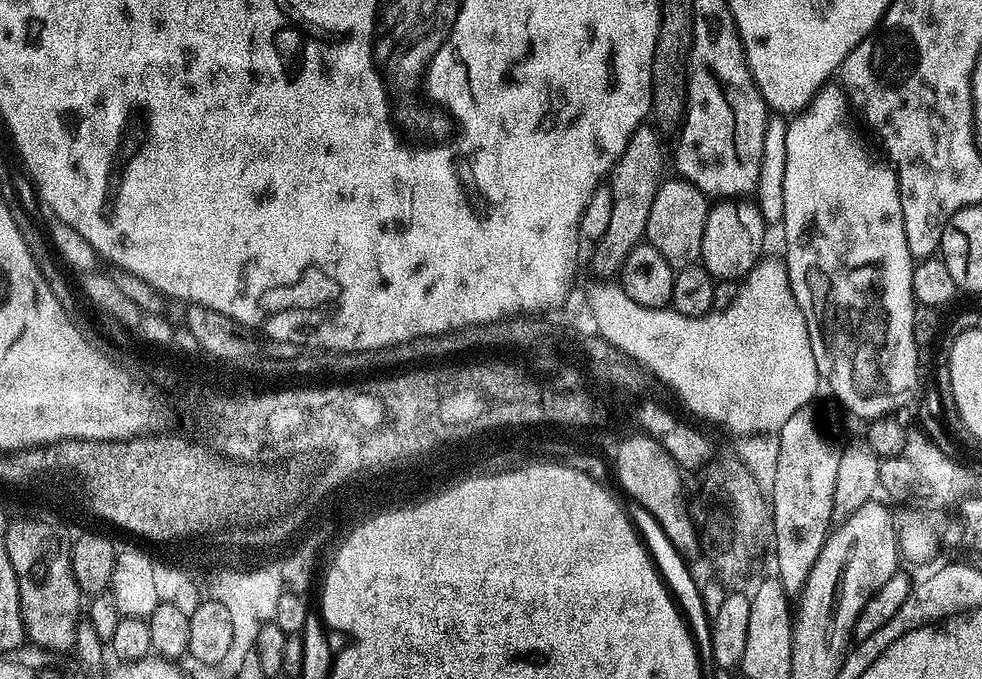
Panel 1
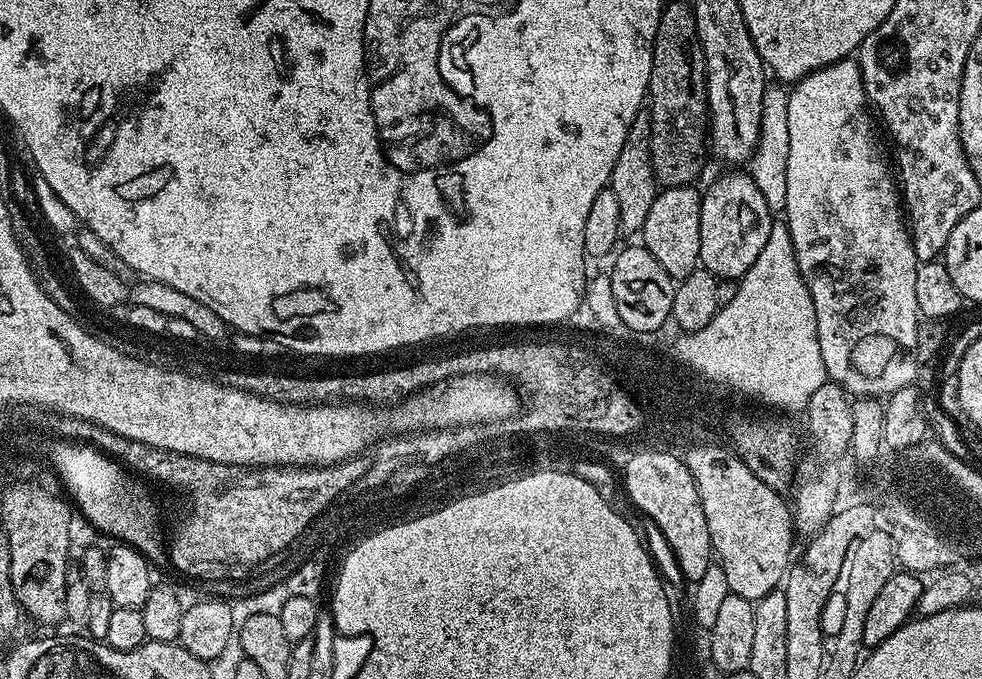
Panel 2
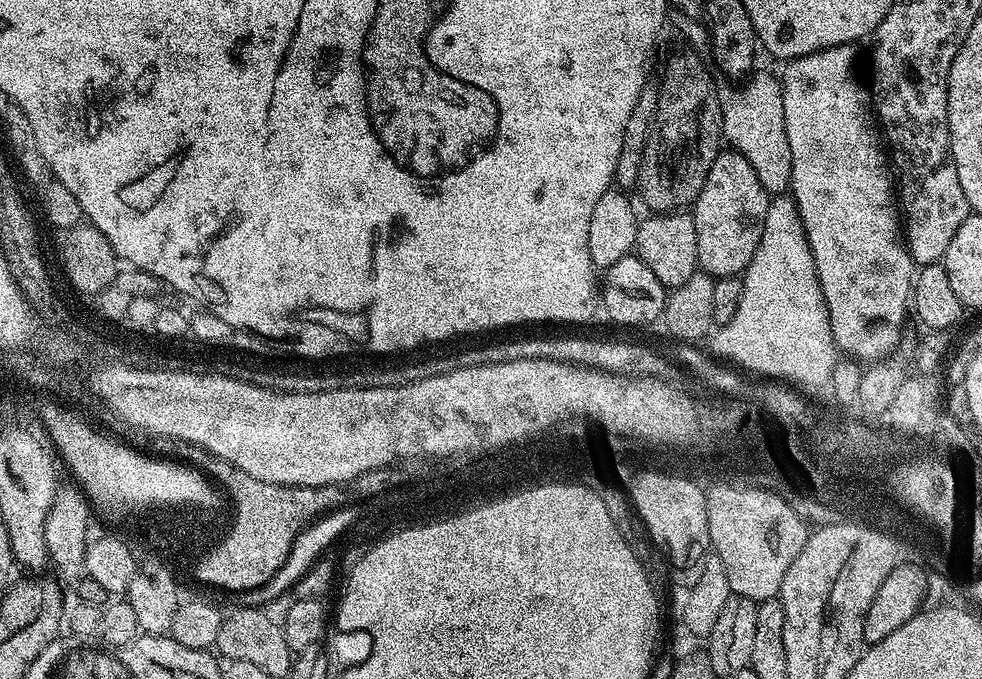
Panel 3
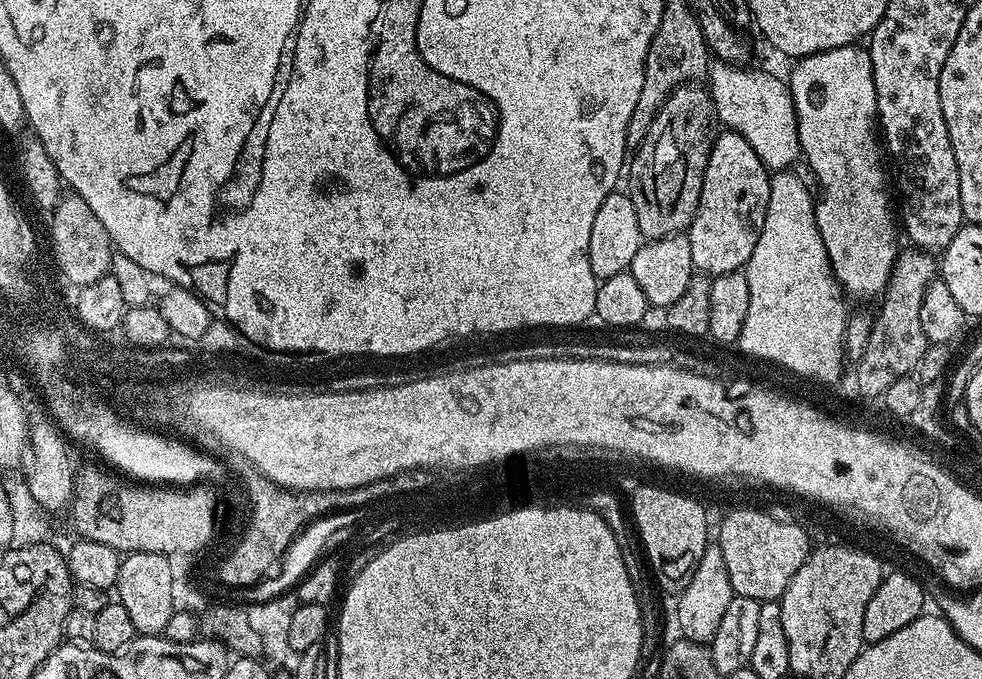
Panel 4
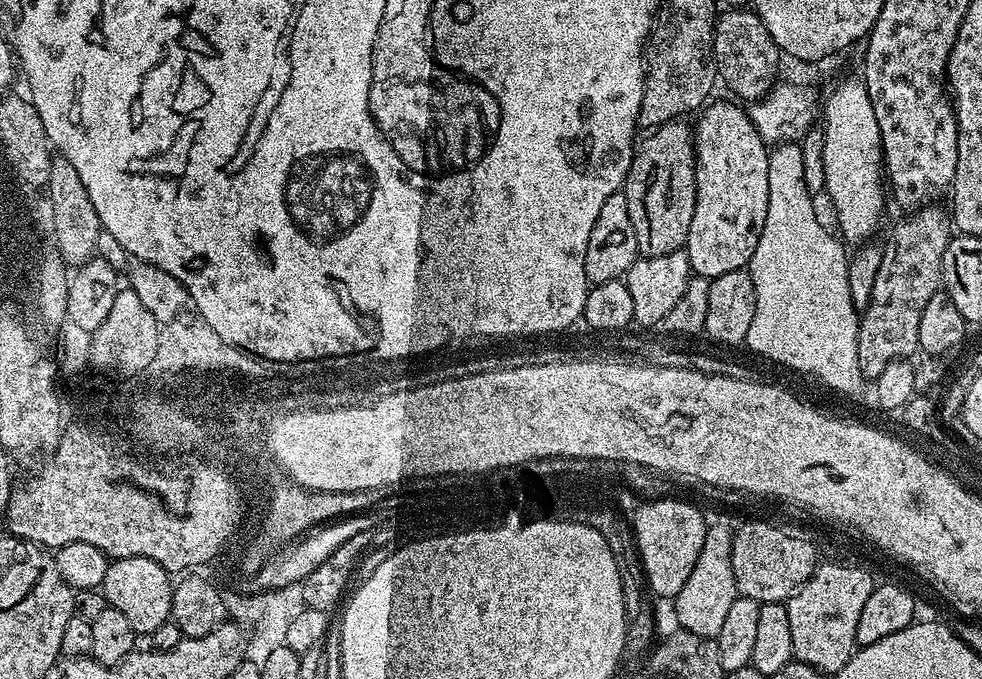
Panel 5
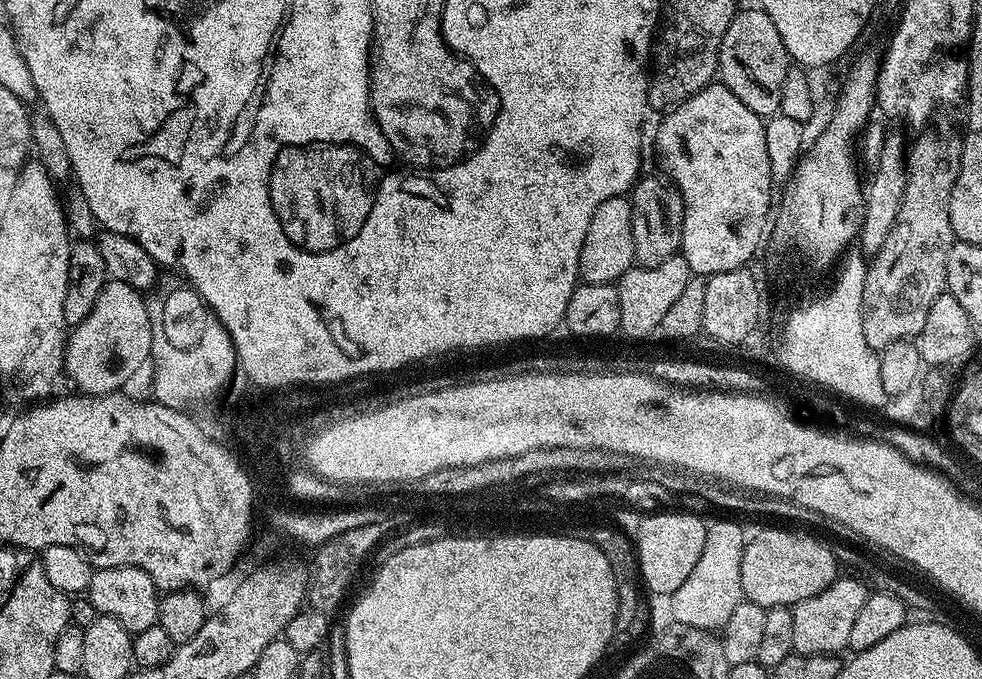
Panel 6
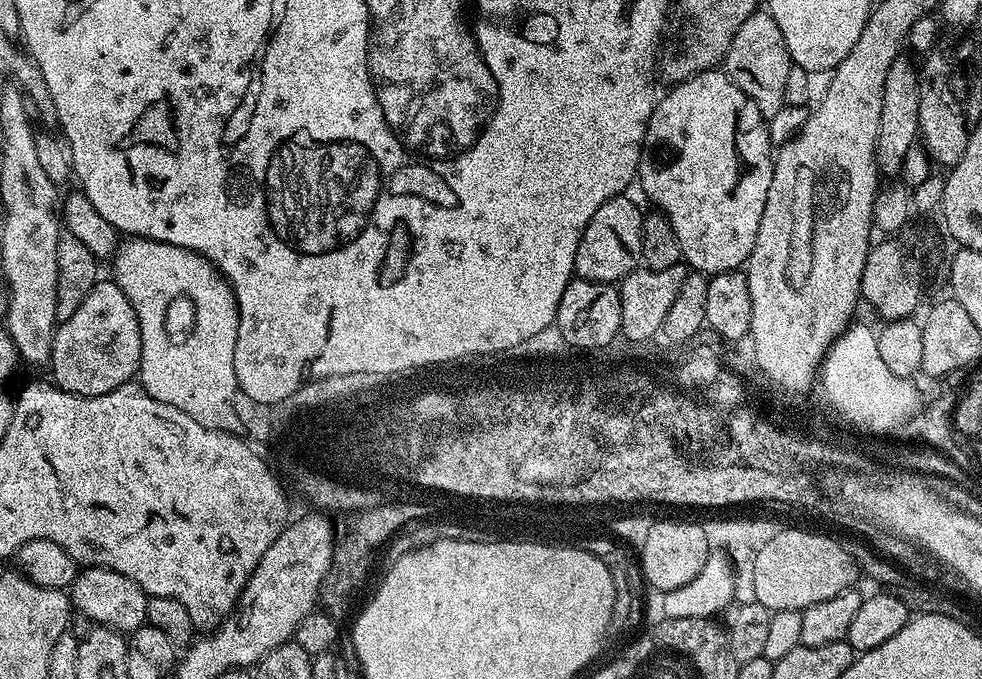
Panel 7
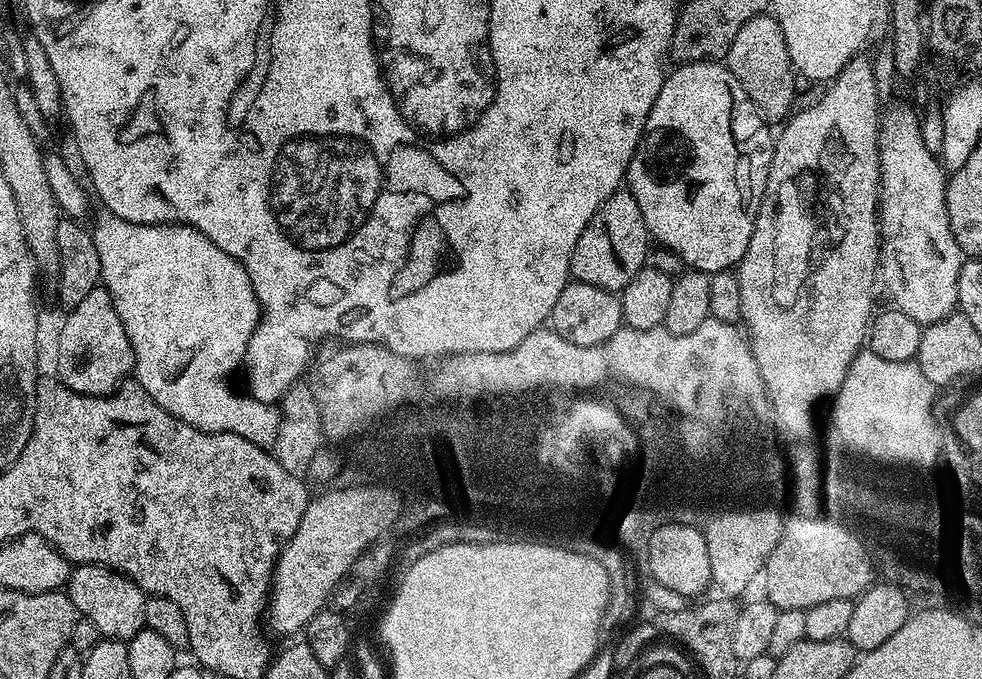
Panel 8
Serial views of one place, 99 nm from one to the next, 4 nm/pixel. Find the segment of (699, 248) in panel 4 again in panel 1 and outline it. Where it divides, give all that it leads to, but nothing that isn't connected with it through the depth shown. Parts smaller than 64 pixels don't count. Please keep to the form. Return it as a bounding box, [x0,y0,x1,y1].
[699,198,766,281]

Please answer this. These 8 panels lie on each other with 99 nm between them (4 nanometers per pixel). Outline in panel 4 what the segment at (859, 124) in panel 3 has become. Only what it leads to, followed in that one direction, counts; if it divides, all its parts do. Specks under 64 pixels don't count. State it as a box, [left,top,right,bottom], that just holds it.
[786,43,898,300]

